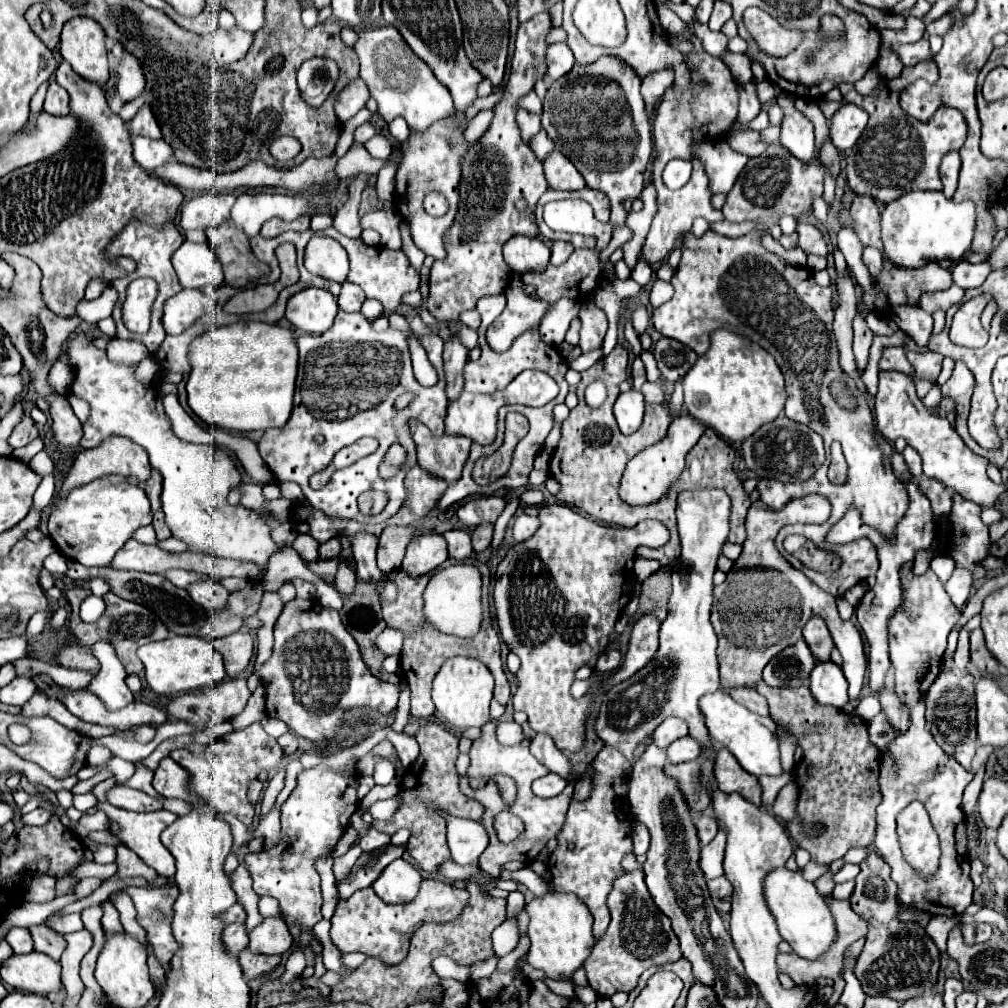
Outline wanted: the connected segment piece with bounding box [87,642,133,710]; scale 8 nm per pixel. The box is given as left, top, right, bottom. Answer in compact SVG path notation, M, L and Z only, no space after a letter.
M97 642L93 652L101 662L101 670L89 682L87 690L91 690L91 694L95 694L109 710L119 710L133 702L133 694L125 684L125 668L119 662L113 646L109 642Z

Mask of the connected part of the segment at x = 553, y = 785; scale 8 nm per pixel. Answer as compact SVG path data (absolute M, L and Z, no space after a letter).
M547 774L533 782L533 792L541 798L551 798L551 796L557 796L565 786L567 782L563 778L559 778L557 774Z

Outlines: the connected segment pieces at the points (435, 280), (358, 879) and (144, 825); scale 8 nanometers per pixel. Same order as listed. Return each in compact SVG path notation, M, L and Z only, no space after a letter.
M549 12L519 24L515 54L511 60L511 74L503 98L493 108L493 120L487 132L469 146L463 156L459 182L459 210L455 222L443 242L447 242L447 258L437 260L431 268L427 310L439 320L459 320L461 312L473 310L483 296L503 294L511 282L511 268L503 260L503 244L521 234L535 238L539 228L535 224L535 206L547 190L543 166L533 150L521 138L515 122L517 102L523 94L535 88L535 82L547 74L547 34L551 32Z
M387 846L383 850L375 850L375 852L365 852L361 854L361 858L357 860L357 864L353 866L349 878L345 882L341 882L337 886L339 890L339 898L349 898L353 892L371 886L379 874L397 858L401 858L405 854L405 848L395 848L395 846Z
M97 802L95 804L97 810L103 810L111 822L115 822L119 826L119 840L133 850L147 866L151 866L159 876L165 878L173 878L175 876L175 858L171 856L171 852L161 844L159 834L177 820L177 814L167 812L167 810L155 810L155 812L129 812L129 810L119 810L115 806L111 806L109 802Z

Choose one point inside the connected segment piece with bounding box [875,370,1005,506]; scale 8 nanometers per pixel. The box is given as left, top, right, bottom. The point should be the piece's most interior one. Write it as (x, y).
(899, 413)

